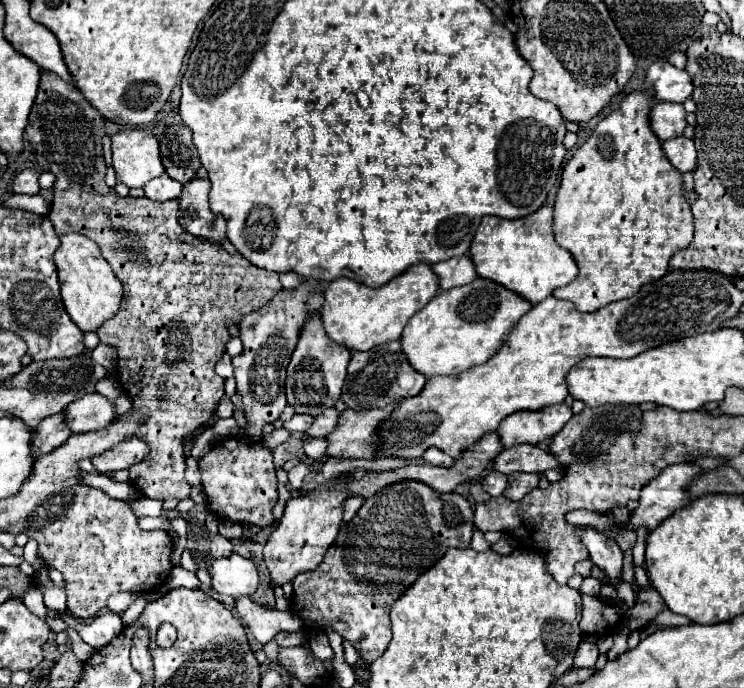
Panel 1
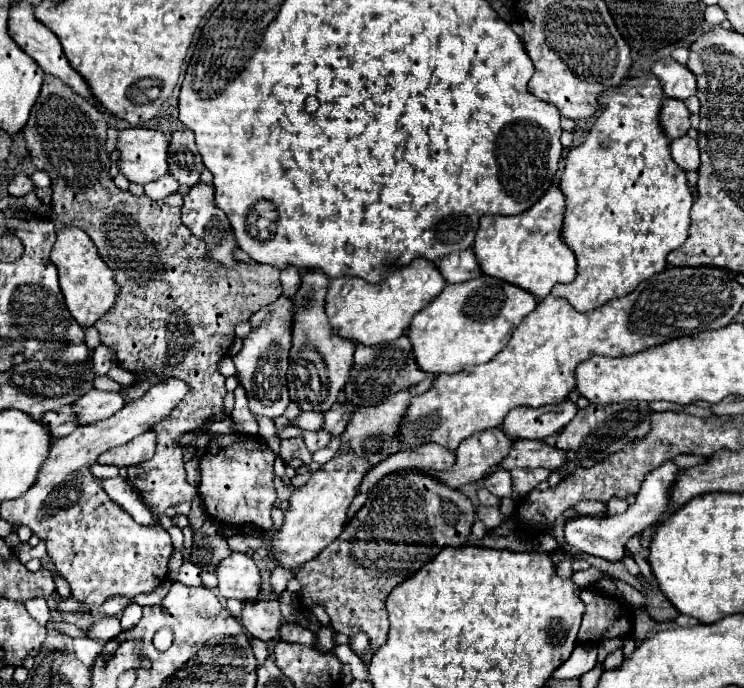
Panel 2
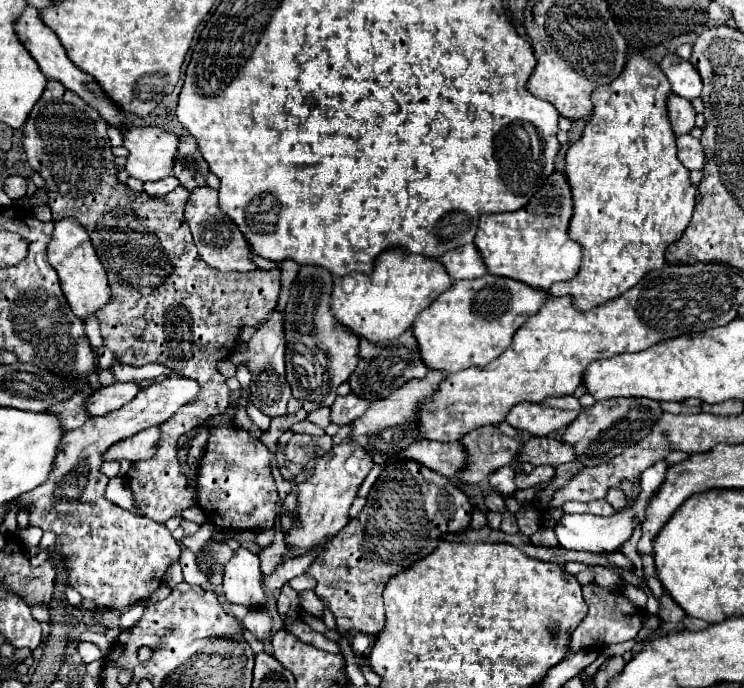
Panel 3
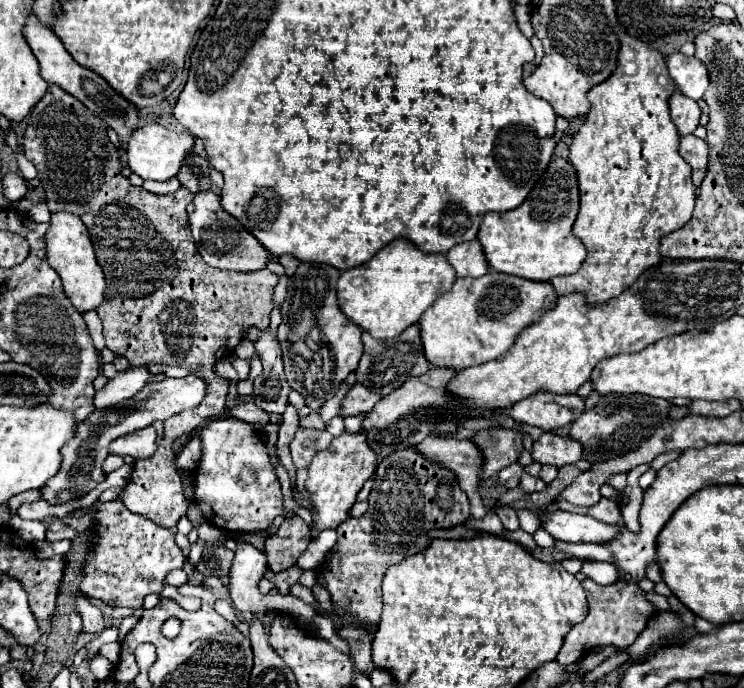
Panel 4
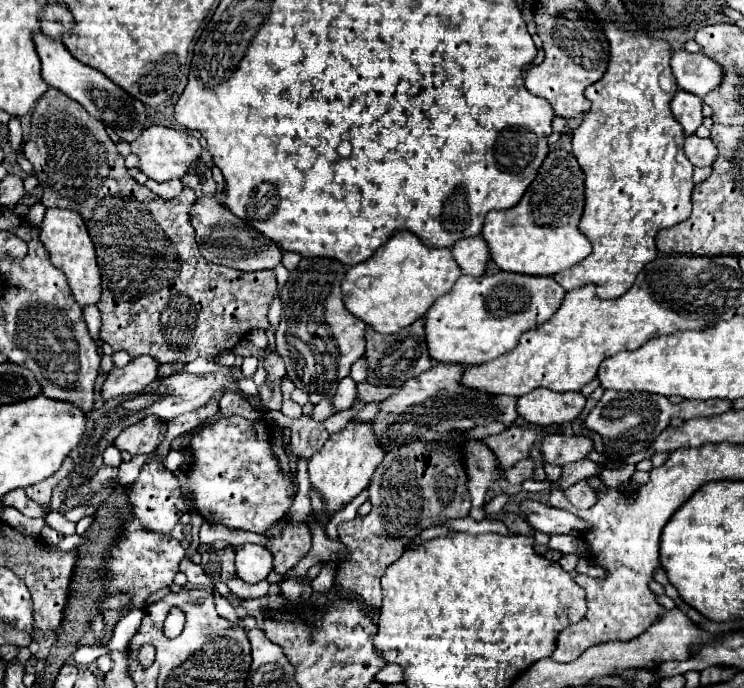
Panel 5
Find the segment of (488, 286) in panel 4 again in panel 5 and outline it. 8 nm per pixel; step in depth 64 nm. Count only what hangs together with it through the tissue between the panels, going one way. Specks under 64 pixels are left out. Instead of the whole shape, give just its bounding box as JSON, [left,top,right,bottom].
[426,272,566,366]

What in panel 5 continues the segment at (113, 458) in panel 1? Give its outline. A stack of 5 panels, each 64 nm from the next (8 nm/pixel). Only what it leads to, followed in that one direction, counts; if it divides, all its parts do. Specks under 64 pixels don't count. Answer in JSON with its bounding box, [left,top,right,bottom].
[114,416,168,456]

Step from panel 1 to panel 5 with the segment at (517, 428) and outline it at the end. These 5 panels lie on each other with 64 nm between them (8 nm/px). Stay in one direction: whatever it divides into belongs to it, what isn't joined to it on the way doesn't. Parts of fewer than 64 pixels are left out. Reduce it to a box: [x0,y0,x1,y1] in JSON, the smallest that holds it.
[518,388,586,426]

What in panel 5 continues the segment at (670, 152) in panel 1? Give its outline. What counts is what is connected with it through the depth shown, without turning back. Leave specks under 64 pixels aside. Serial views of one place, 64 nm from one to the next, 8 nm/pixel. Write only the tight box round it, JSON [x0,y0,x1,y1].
[684,136,718,166]

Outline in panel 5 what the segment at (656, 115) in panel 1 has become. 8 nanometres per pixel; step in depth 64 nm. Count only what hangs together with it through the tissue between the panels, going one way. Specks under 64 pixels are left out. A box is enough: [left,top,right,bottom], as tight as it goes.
[672,90,702,134]

